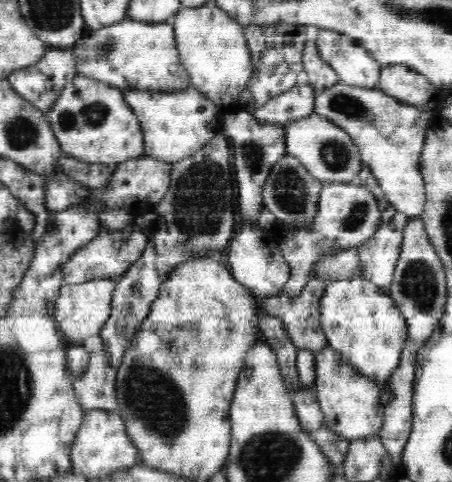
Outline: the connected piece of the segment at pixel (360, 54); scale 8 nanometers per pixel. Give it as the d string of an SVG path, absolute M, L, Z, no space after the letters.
M329 29L317 30L317 47L340 79L354 87L377 89L382 66L361 45Z

